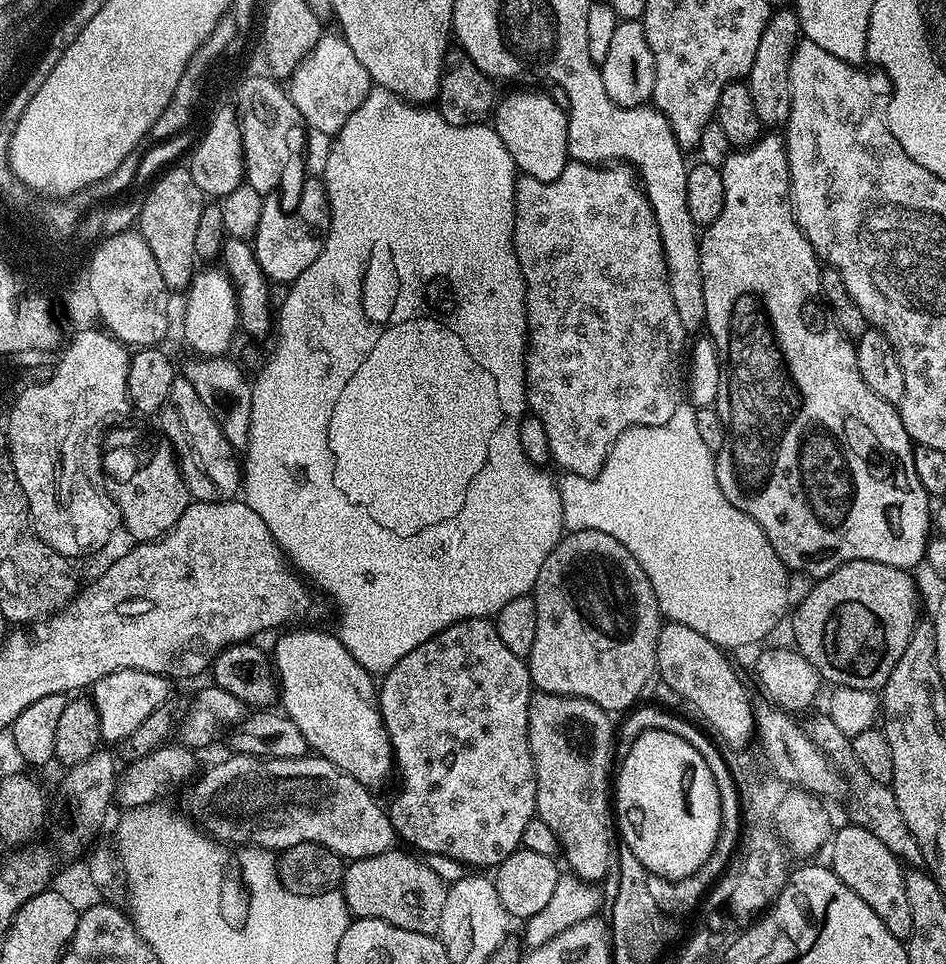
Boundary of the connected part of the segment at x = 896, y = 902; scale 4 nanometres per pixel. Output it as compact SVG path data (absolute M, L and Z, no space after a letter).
M851 822L845 825L845 828L837 827L830 837L832 872L843 884L850 886L850 890L854 890L854 894L858 894L858 898L878 914L878 918L882 918L890 934L902 942L907 941L912 934L912 911L910 902L906 902L905 869L901 861L882 842L878 842L870 830Z

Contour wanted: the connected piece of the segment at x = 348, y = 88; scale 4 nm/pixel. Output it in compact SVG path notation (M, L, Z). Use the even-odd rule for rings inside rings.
M339 34L321 35L320 41L302 58L302 62L293 70L286 84L286 91L294 106L298 106L298 114L302 114L305 125L314 130L338 133L345 122L362 106L374 85L366 66L358 62L354 50Z

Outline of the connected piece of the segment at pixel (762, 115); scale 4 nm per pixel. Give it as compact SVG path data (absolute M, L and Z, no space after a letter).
M791 7L773 11L768 19L766 30L762 30L762 38L758 42L758 54L754 54L754 66L746 77L746 83L754 110L758 114L761 125L783 125L792 112L792 91L788 85L788 63L792 60L792 52L801 39L800 19Z

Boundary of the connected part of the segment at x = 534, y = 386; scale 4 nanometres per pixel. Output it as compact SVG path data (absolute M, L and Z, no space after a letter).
M570 162L562 170L560 177L549 184L538 182L538 178L530 178L529 176L521 175L519 179L515 181L514 191L516 193L516 235L514 237L516 241L516 253L520 259L520 266L524 269L524 278L528 286L528 294L526 297L528 301L528 335L526 337L528 343L526 348L526 383L528 385L528 404L530 405L531 411L534 413L534 415L539 418L544 426L546 426L546 434L549 439L553 461L557 465L560 464L566 471L568 471L569 475L586 476L591 478L600 473L600 470L608 457L609 450L612 449L614 441L620 437L621 433L623 433L626 429L633 427L656 427L658 425L664 425L674 414L674 410L678 410L678 406L686 396L686 358L668 358L668 352L672 350L672 344L670 344L670 348L668 348L668 350L666 350L666 348L662 350L662 344L660 344L660 346L656 346L656 352L654 352L654 342L652 342L652 336L650 336L650 334L646 334L648 344L646 344L646 342L642 342L642 336L640 336L640 342L638 342L638 340L636 340L636 332L632 332L632 328L622 328L622 320L618 320L618 322L620 322L620 326L616 328L616 326L614 326L614 324L616 324L616 322L614 322L614 318L616 318L616 316L618 316L618 318L622 318L622 316L620 316L620 312L614 312L614 308L612 308L610 320L608 320L608 314L604 314L604 292L606 292L606 290L614 290L614 292L610 292L610 294L612 294L612 300L610 300L610 302L612 302L612 306L614 306L614 298L616 298L614 294L618 294L618 302L620 302L620 280L628 280L628 272L624 272L624 270L622 270L622 266L628 266L628 262L646 262L646 266L648 266L648 262L654 262L654 266L658 266L658 264L662 263L662 272L668 272L666 270L666 262L664 261L664 247L660 241L658 222L654 218L648 197L644 195L643 187L641 187L641 185L638 183L633 169L628 166L597 166L595 164L577 164L575 162Z

